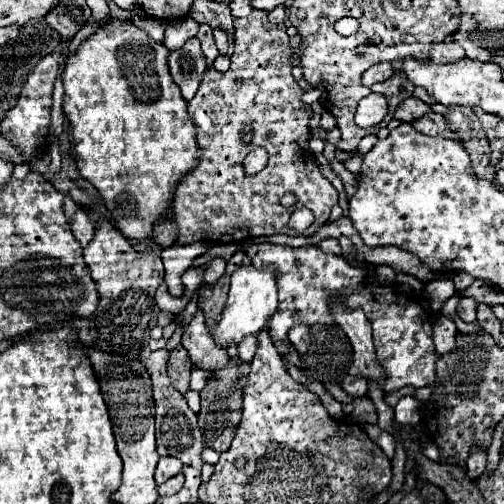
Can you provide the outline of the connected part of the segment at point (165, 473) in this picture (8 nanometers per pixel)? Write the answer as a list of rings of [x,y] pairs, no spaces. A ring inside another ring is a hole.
[[[173,456],[161,458],[159,464],[157,464],[157,470],[155,470],[155,482],[157,482],[157,484],[163,484],[165,480],[177,476],[177,474],[181,472],[181,468],[183,468],[183,466],[181,466],[179,458],[173,458]]]

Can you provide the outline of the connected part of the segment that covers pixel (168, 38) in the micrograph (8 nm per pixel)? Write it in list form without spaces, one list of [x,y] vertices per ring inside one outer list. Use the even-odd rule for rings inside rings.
[[[187,16],[187,18],[181,18],[181,20],[175,20],[175,22],[169,22],[167,24],[167,30],[165,30],[165,46],[169,50],[177,50],[181,48],[189,38],[197,36],[197,30],[199,30],[199,24]]]

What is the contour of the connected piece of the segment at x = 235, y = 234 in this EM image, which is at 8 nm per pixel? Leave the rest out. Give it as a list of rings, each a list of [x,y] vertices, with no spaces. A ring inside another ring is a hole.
[[[253,10],[247,18],[235,18],[235,52],[231,56],[231,68],[227,72],[217,72],[209,68],[203,76],[203,82],[189,102],[189,116],[197,130],[197,146],[201,148],[201,156],[197,166],[187,172],[173,196],[173,212],[175,222],[179,226],[179,244],[193,244],[193,242],[215,242],[215,244],[231,244],[231,242],[245,242],[257,236],[269,234],[301,234],[289,228],[289,216],[303,208],[309,208],[315,216],[315,222],[303,232],[305,236],[313,236],[331,214],[331,208],[337,204],[337,190],[329,180],[323,178],[319,166],[315,162],[313,152],[309,150],[309,120],[311,108],[301,102],[303,90],[295,82],[291,74],[291,46],[289,36],[285,32],[285,24],[273,24],[267,18],[267,12]],[[243,126],[253,128],[253,142],[243,144],[239,134]],[[257,146],[263,146],[269,154],[267,166],[251,176],[245,178],[243,172],[243,158]],[[287,192],[293,192],[299,202],[293,208],[283,208],[279,198]]]

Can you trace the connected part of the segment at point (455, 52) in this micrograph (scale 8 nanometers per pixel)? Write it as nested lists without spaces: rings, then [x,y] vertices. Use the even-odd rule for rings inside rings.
[[[439,42],[439,44],[431,44],[431,56],[433,62],[439,64],[447,64],[447,62],[459,62],[465,58],[465,50],[457,44],[457,42]]]

